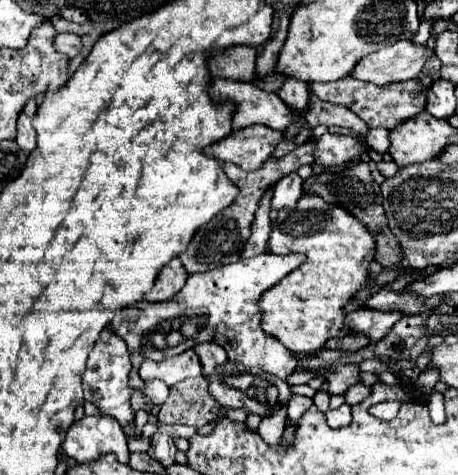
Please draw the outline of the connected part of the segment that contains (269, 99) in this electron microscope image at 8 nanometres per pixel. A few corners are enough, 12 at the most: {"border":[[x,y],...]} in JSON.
{"border":[[214,78],[210,96],[234,100],[234,130],[264,124],[272,130],[300,122],[274,92],[252,82]]}

